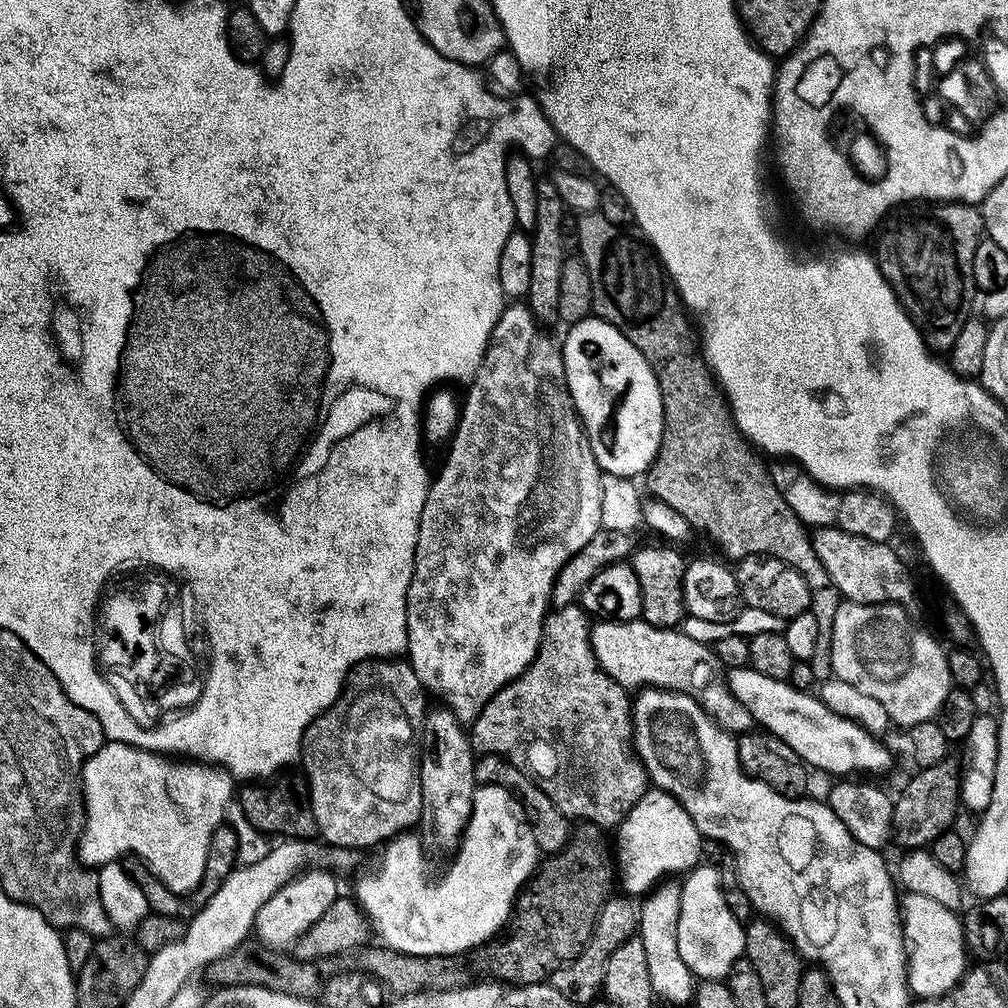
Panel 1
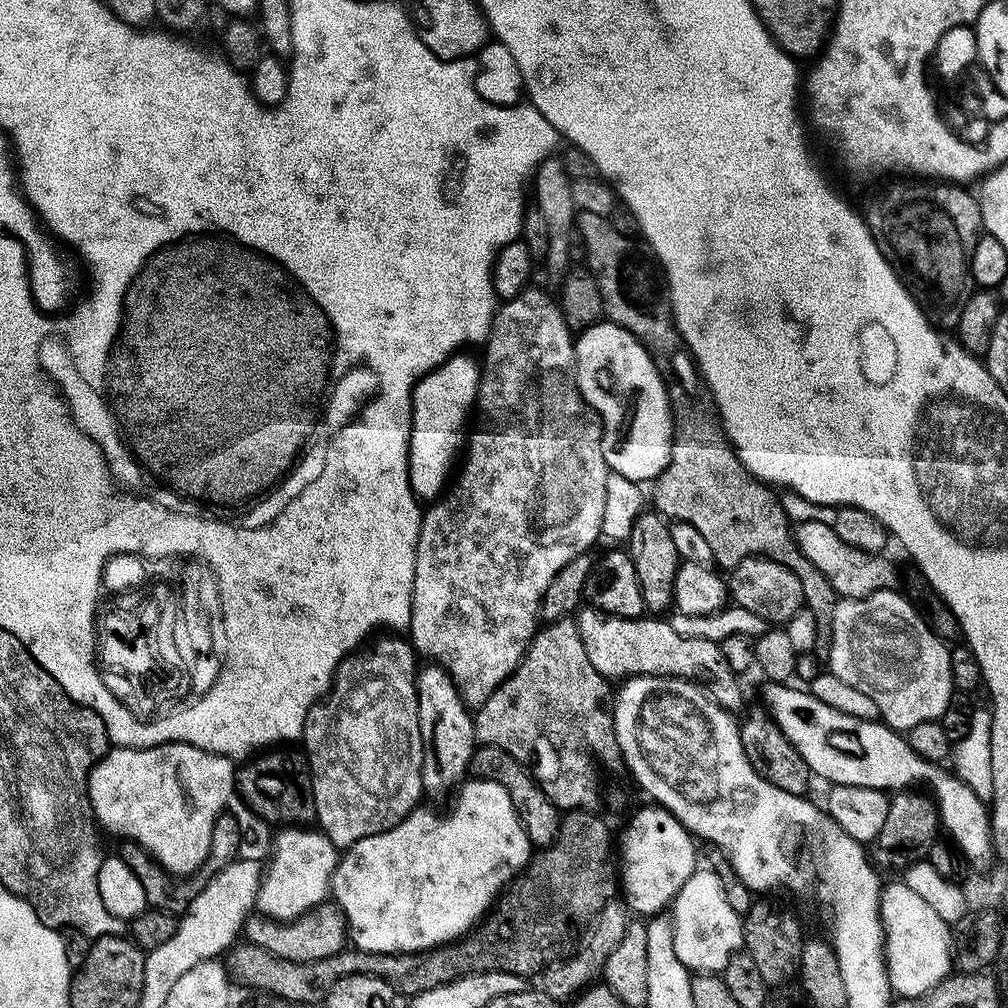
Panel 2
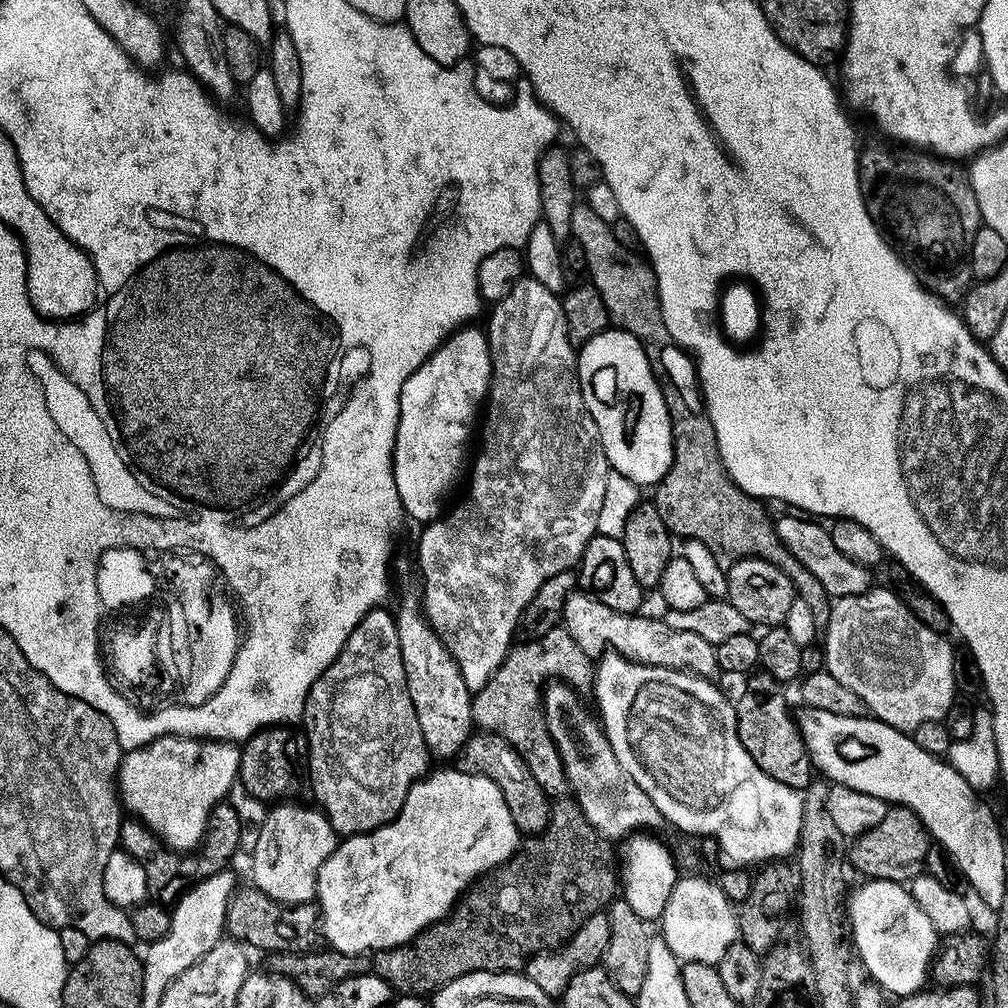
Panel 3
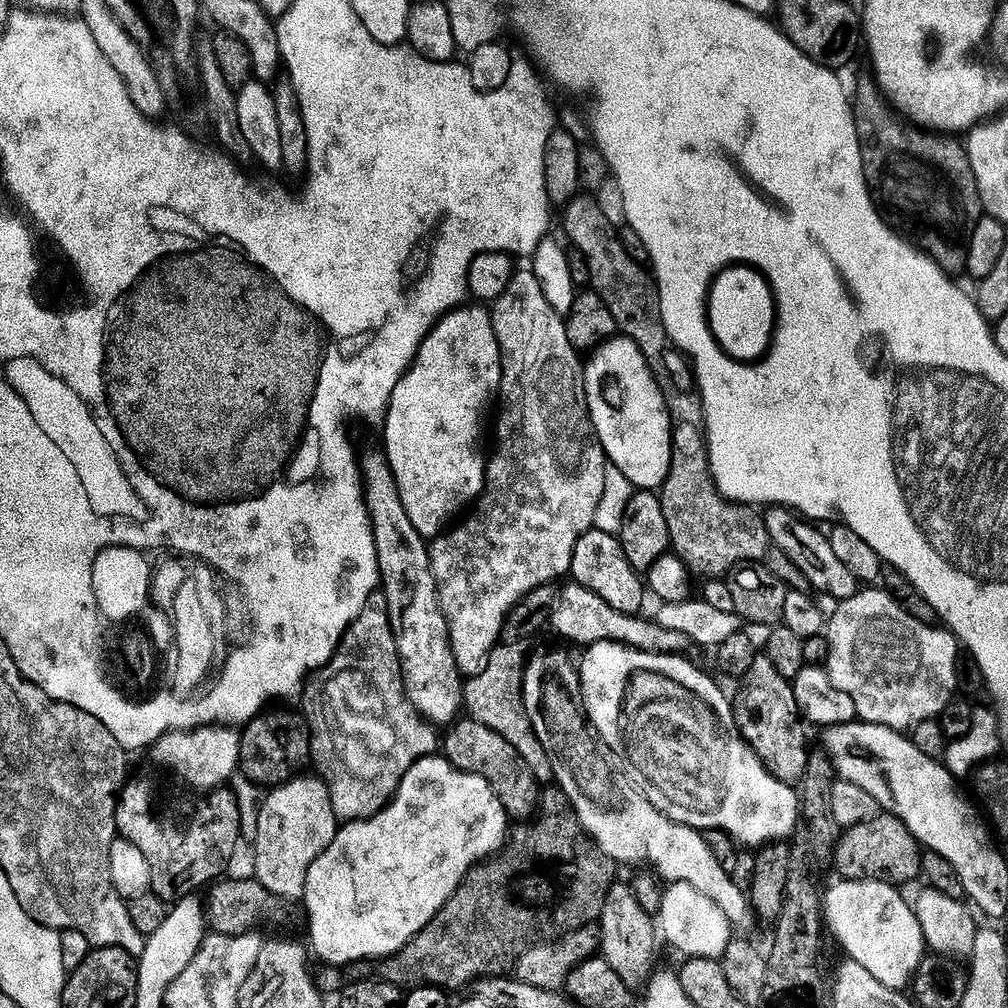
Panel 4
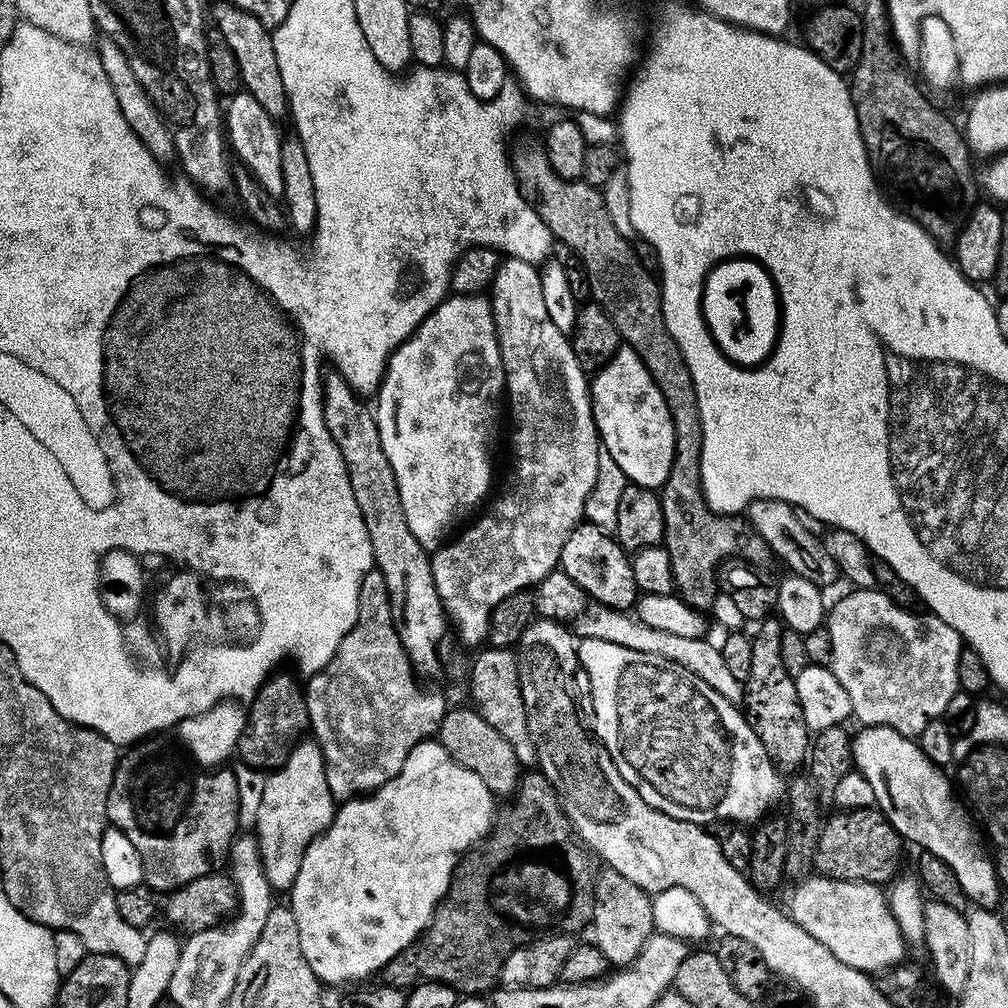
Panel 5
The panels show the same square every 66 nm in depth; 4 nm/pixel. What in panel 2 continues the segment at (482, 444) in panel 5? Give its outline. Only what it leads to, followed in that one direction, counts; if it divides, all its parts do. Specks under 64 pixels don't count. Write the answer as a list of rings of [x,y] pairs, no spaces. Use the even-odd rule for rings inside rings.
[[[464,354],[449,356],[432,372],[421,376],[412,389],[408,481],[415,496],[424,502],[435,501],[445,491],[453,475],[454,465],[465,447],[466,429],[476,406],[481,365],[477,357],[475,360],[472,356],[460,355]]]

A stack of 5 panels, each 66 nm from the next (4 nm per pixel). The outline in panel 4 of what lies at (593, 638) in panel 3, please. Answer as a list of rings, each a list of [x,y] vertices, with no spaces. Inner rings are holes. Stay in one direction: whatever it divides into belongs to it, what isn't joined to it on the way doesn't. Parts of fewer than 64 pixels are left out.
[[[575,582],[567,583],[562,586],[559,585],[556,600],[552,603],[550,628],[551,631],[556,631],[558,635],[565,636],[568,640],[573,640],[574,643],[580,644],[579,646],[587,646],[599,640],[616,640],[619,644],[626,644],[629,648],[638,648],[641,652],[671,652],[673,654],[680,654],[685,651],[684,647],[689,647],[689,639],[681,631],[668,630],[666,627],[656,623],[655,619],[652,618],[643,620],[643,615],[640,614],[629,614],[614,610],[614,606],[602,602],[602,598],[598,598],[598,594],[586,590],[581,584]]]

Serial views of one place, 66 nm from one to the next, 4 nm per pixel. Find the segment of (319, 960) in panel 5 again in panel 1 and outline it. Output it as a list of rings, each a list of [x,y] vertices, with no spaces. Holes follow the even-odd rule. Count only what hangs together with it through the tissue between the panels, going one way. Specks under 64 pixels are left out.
[[[493,784],[477,787],[468,824],[451,857],[452,865],[441,874],[437,884],[435,878],[428,873],[428,860],[424,857],[426,848],[421,837],[412,835],[401,834],[387,841],[383,845],[384,853],[380,856],[376,872],[366,873],[357,882],[354,893],[354,899],[364,911],[375,939],[377,936],[380,939],[377,941],[393,952],[405,952],[411,956],[458,956],[471,952],[474,945],[479,946],[492,939],[507,924],[520,889],[532,879],[532,873],[542,860],[542,853],[534,842],[524,807],[510,790]]]

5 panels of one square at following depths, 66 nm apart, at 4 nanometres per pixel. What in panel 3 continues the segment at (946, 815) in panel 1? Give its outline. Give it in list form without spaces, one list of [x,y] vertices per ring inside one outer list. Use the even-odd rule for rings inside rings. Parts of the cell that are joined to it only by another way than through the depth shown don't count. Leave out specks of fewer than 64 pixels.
[[[892,806],[878,826],[866,830],[851,841],[850,864],[868,880],[889,880],[895,884],[904,884],[925,871],[924,859],[929,847],[930,837],[924,823],[908,808]]]

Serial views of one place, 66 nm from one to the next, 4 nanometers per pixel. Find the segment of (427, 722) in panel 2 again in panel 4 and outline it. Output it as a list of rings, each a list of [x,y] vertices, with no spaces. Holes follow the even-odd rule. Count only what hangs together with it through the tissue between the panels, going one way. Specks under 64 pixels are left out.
[[[383,451],[361,455],[358,467],[380,571],[378,588],[386,598],[384,608],[390,618],[400,668],[404,671],[404,689],[412,705],[429,724],[451,725],[462,712],[464,680],[448,640],[446,618],[440,609],[434,574],[430,570],[428,544],[425,537],[414,530],[410,518],[406,518],[394,474]]]

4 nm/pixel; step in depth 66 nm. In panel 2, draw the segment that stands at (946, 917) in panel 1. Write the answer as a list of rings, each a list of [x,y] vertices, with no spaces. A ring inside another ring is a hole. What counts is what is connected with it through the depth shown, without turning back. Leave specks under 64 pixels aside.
[[[896,882],[880,894],[880,925],[884,928],[884,954],[893,993],[901,999],[920,997],[948,978],[954,968],[954,932],[938,913],[910,886]]]

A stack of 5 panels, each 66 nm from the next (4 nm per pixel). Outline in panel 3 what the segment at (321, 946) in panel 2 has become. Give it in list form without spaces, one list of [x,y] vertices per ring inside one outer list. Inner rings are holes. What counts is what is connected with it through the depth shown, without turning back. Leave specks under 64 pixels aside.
[[[254,886],[237,887],[226,906],[224,927],[231,939],[239,940],[249,949],[261,948],[267,954],[288,954],[293,950],[312,950],[322,936],[320,909],[315,903],[279,904]]]

